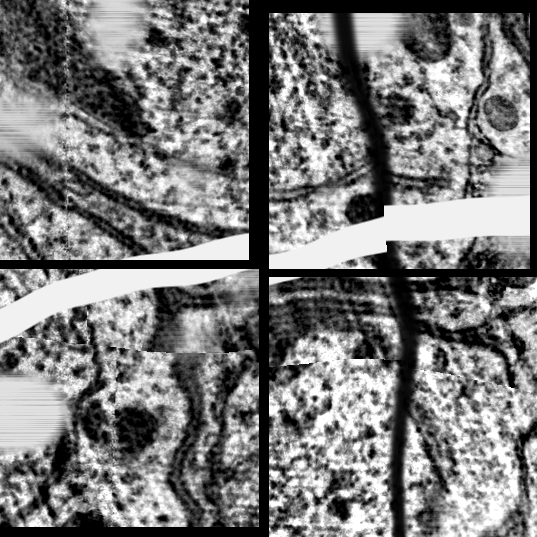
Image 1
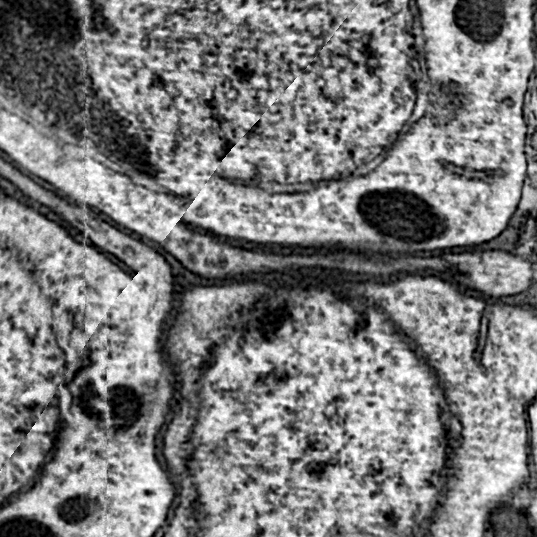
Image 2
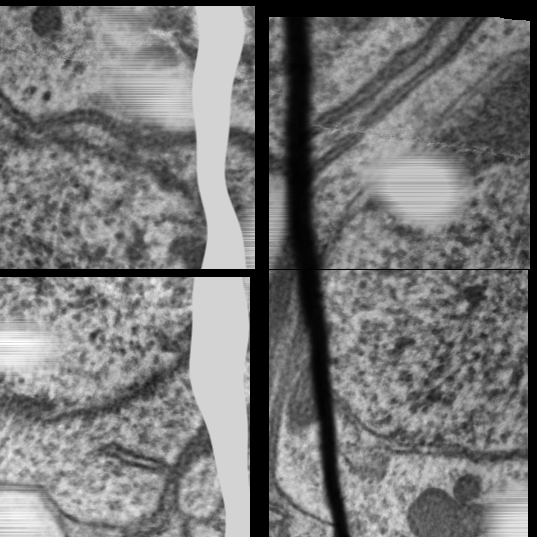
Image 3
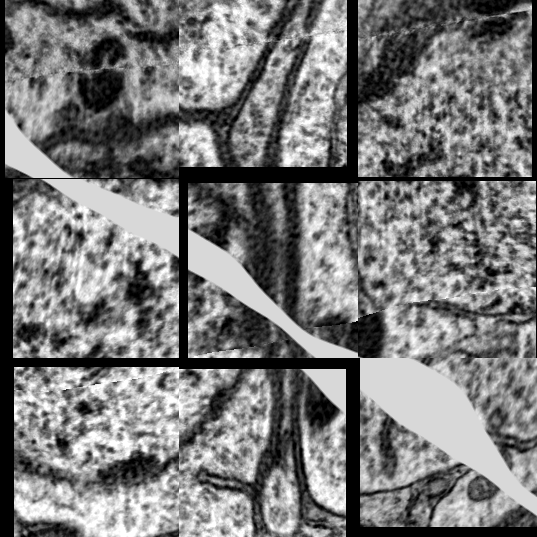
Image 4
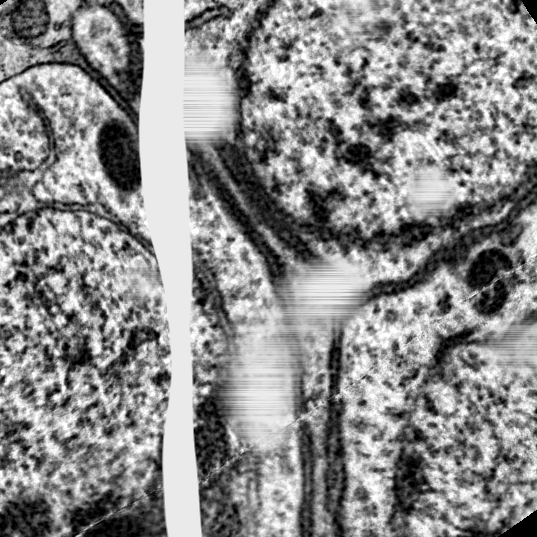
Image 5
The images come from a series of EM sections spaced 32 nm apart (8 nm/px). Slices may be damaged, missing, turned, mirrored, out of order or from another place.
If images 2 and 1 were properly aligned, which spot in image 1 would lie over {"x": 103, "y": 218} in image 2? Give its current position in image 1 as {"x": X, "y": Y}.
{"x": 86, "y": 180}

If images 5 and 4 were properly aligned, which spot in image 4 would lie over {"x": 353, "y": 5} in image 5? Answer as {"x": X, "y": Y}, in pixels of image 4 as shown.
{"x": 101, "y": 433}

